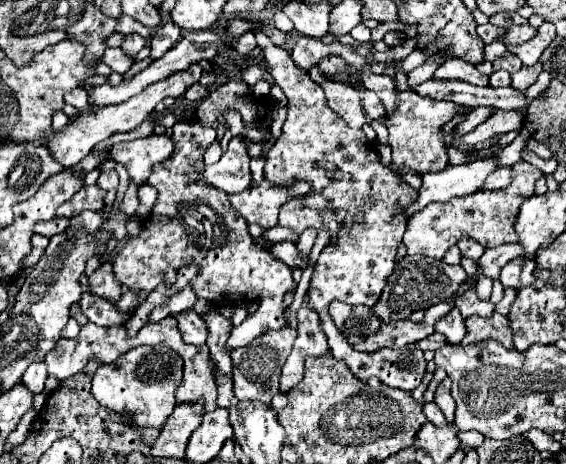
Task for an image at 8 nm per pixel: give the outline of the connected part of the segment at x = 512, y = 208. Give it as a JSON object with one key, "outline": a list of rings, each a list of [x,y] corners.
{"outline":[[[522,160],[510,168],[512,184],[506,190],[474,192],[470,196],[454,198],[448,202],[434,202],[428,204],[422,212],[418,212],[418,216],[412,216],[404,234],[404,246],[408,248],[408,254],[424,254],[440,260],[444,258],[446,250],[454,246],[460,238],[472,238],[484,248],[514,242],[514,216],[518,216],[522,200],[534,195],[535,183],[543,176],[543,172]]]}

